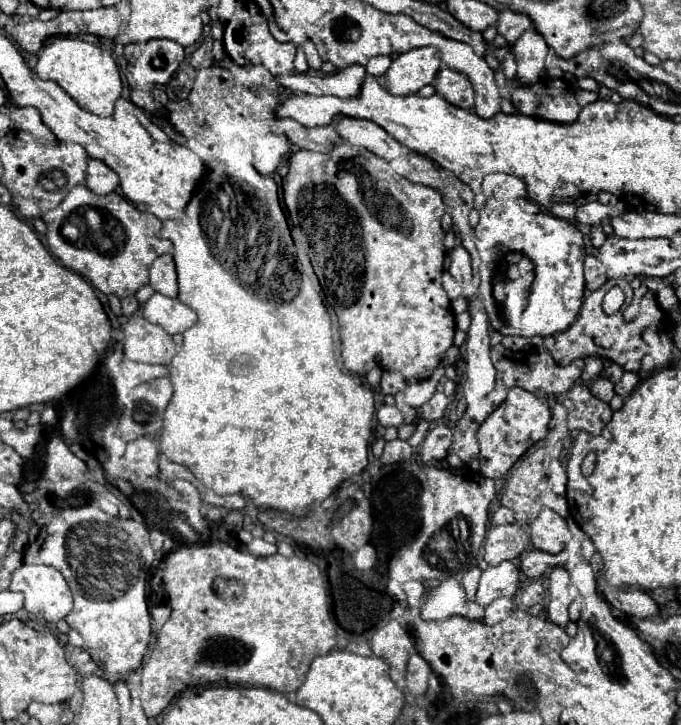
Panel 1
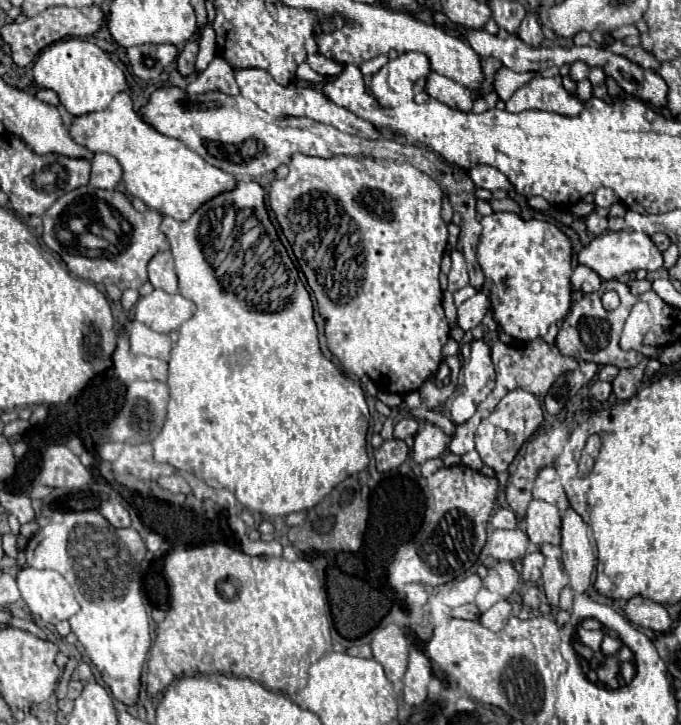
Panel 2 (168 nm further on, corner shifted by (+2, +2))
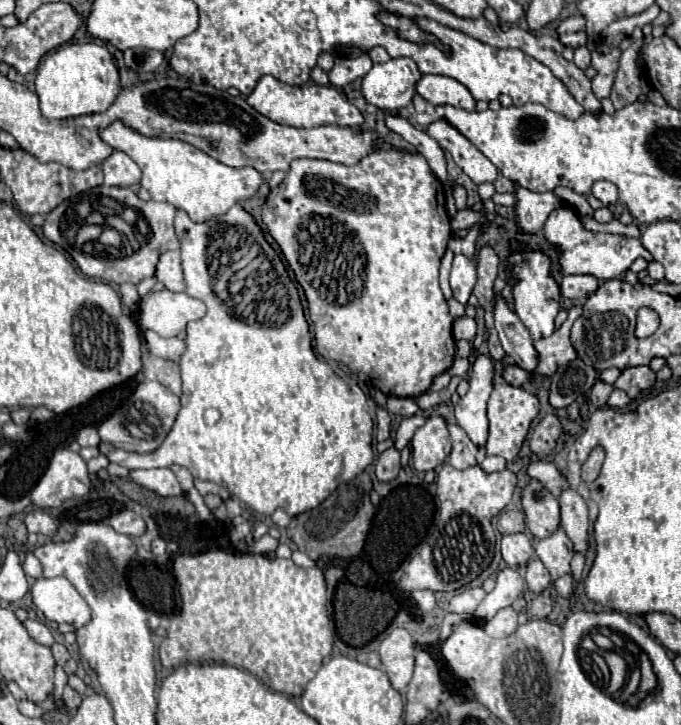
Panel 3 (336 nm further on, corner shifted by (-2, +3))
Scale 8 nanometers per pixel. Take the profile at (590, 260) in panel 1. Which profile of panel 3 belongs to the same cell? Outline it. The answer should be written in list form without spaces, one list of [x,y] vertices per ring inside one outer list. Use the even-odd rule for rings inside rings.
[[[588,274],[564,276],[562,282],[560,282],[562,296],[572,298],[572,300],[584,300],[592,292],[596,292],[596,288],[598,288],[598,280],[594,276],[588,276]]]

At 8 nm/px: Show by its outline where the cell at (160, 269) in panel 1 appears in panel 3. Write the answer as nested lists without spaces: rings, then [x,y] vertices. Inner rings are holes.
[[[168,250],[160,256],[160,262],[156,266],[156,278],[170,292],[184,292],[186,282],[184,282],[182,266],[180,266],[180,250]]]

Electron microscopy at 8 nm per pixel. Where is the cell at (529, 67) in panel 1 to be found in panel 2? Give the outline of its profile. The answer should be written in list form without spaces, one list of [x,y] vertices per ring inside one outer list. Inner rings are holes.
[[[528,13],[526,19],[522,21],[522,27],[518,31],[518,37],[530,45],[530,47],[540,47],[542,41],[544,41],[544,33],[540,29],[540,23],[538,23],[538,17],[536,13]]]

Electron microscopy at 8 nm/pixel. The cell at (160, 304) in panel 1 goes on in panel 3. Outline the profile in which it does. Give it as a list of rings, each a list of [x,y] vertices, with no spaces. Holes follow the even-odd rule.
[[[170,290],[146,294],[140,308],[140,326],[144,330],[152,330],[162,338],[180,338],[184,344],[188,322],[200,320],[206,314],[206,306],[200,300]]]

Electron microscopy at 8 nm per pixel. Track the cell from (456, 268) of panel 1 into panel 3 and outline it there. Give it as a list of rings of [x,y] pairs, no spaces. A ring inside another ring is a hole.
[[[454,254],[452,260],[452,274],[450,274],[450,286],[454,292],[454,298],[466,306],[468,298],[476,284],[476,264],[468,260],[464,254]]]

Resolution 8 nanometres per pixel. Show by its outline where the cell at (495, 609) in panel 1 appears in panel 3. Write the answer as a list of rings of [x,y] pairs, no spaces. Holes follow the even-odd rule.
[[[504,608],[500,610],[492,620],[484,622],[484,630],[488,636],[494,638],[502,638],[502,636],[510,636],[516,632],[518,628],[518,620],[516,620],[516,610],[514,608]]]

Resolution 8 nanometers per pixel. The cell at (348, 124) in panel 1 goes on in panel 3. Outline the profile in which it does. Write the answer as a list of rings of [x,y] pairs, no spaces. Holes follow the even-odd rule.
[[[262,76],[254,92],[246,100],[256,112],[262,116],[296,128],[314,128],[322,124],[338,124],[338,126],[350,126],[358,128],[364,118],[358,112],[356,106],[352,106],[348,100],[344,100],[336,88],[332,86],[318,86],[318,84],[302,84],[302,86],[290,86],[284,84],[272,76]]]

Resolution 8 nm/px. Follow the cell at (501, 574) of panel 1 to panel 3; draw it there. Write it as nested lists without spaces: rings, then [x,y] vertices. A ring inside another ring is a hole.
[[[512,568],[500,570],[496,578],[496,588],[490,594],[486,594],[482,604],[476,608],[474,616],[478,620],[490,620],[498,610],[512,606],[514,600],[522,594],[522,588],[524,588],[524,578],[516,570]]]

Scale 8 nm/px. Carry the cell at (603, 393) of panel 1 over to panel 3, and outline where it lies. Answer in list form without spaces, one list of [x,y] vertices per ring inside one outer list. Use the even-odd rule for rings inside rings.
[[[598,380],[598,382],[594,384],[592,392],[590,392],[590,400],[592,400],[592,404],[594,404],[596,408],[606,406],[610,392],[612,392],[612,386],[610,386],[610,384],[604,384],[604,382],[600,382],[600,380]]]

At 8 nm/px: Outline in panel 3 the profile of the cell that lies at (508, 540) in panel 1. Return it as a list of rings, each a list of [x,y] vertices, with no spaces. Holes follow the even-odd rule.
[[[524,532],[502,536],[500,550],[502,550],[504,562],[510,568],[522,568],[522,566],[526,566],[526,562],[534,554],[534,546],[530,542],[530,536],[524,534]]]

